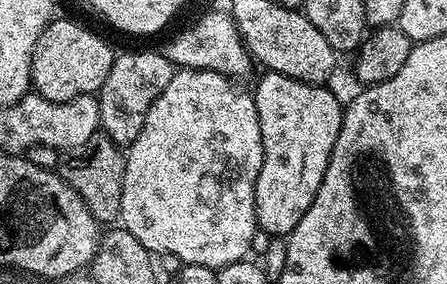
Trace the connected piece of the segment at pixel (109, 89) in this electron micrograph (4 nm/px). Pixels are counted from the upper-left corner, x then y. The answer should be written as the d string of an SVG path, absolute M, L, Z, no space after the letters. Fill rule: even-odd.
M140 49L137 53L117 52L112 58L110 75L106 75L106 83L102 83L98 94L100 102L100 129L103 136L121 147L127 147L142 135L142 123L146 123L146 115L150 115L150 107L154 107L154 99L166 91L166 83L170 83L174 66L163 52L151 53L148 49Z

